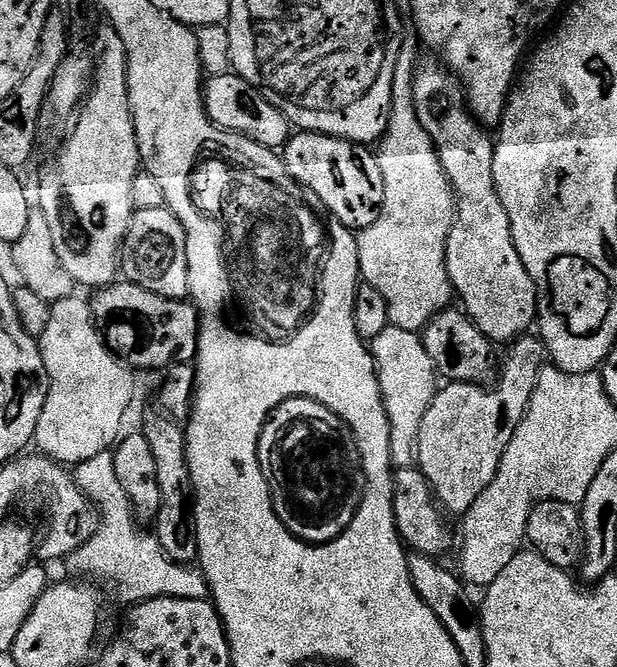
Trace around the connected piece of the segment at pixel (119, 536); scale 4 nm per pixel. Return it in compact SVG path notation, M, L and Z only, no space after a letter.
M111 451L86 458L86 462L75 465L76 485L90 498L90 502L100 512L100 525L90 538L66 564L72 567L76 578L109 584L117 588L128 602L153 600L159 596L173 596L187 600L207 600L210 593L204 573L199 567L174 562L162 550L158 538L138 523L136 509L133 508L126 489L118 478L116 457Z

